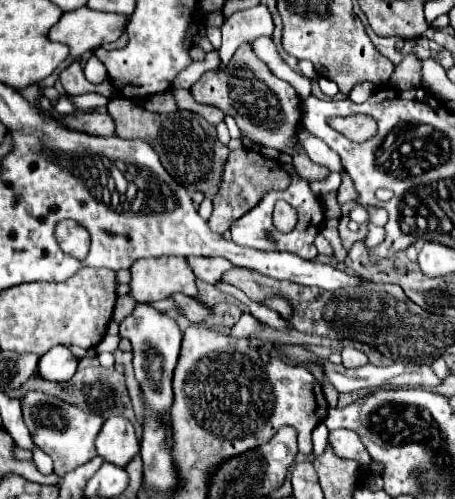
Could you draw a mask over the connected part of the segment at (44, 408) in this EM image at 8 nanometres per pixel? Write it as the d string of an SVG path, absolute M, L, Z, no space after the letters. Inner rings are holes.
M35 390L27 392L21 402L23 402L23 418L25 418L25 424L29 426L33 442L53 458L57 476L67 474L69 470L75 470L77 466L97 456L93 440L103 426L103 418L99 414L83 412L77 406L71 406L67 402L61 402L55 396L47 396Z

